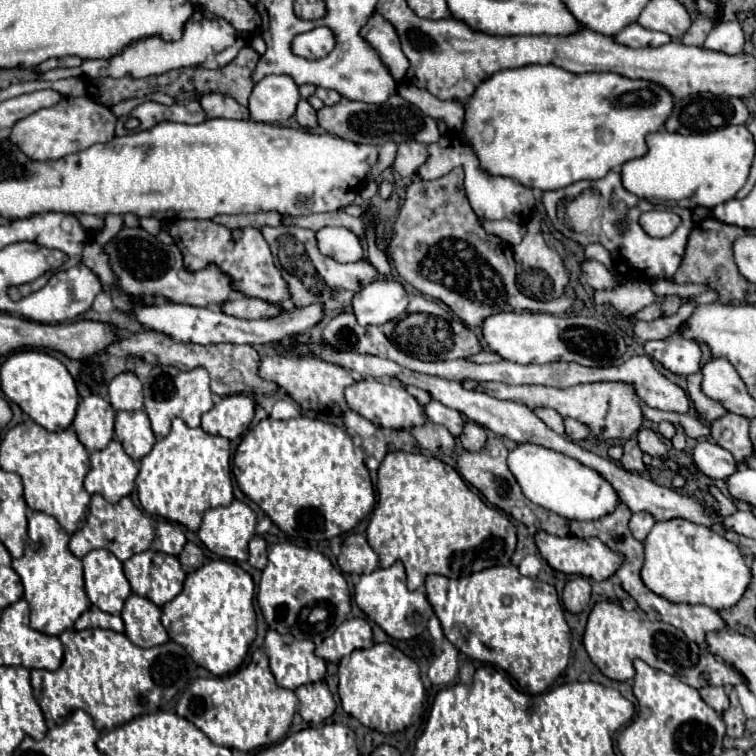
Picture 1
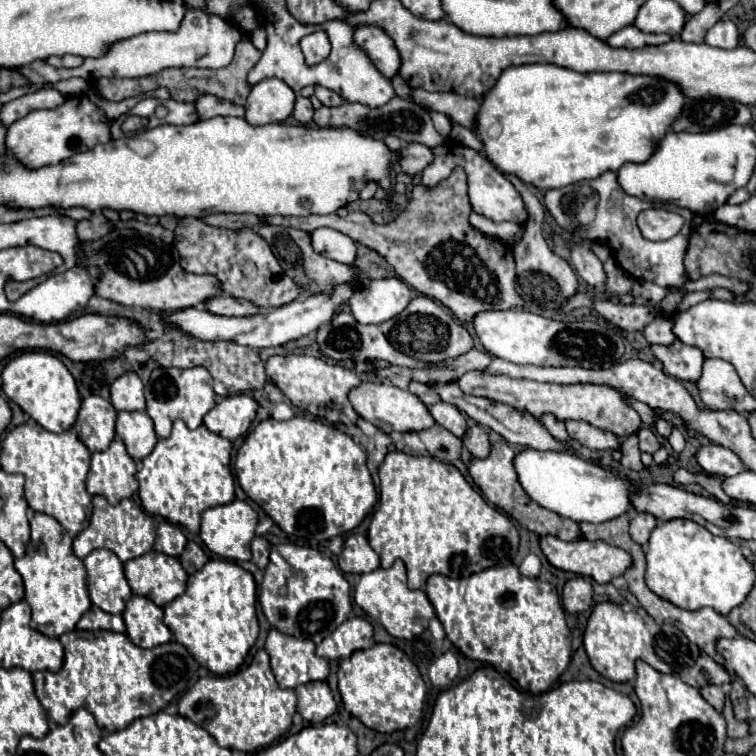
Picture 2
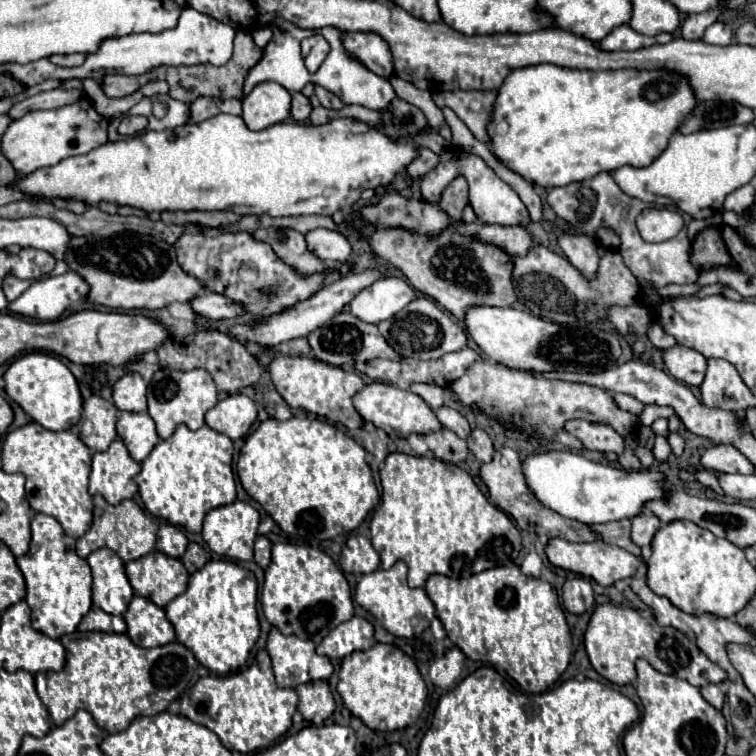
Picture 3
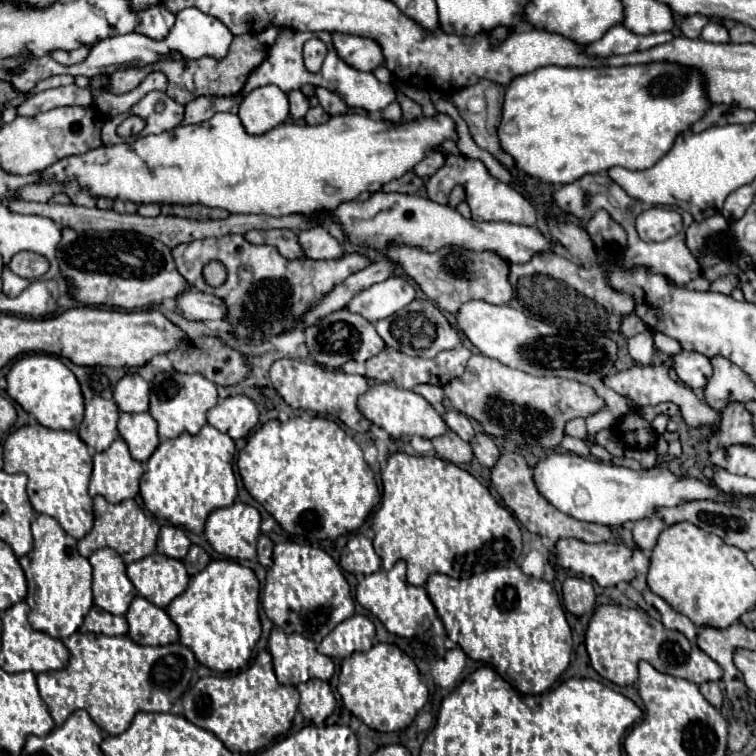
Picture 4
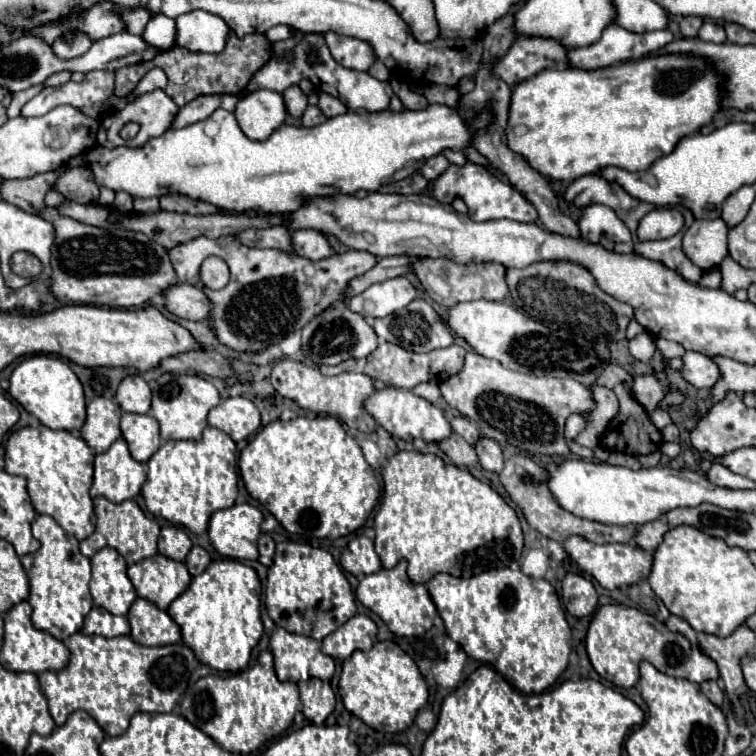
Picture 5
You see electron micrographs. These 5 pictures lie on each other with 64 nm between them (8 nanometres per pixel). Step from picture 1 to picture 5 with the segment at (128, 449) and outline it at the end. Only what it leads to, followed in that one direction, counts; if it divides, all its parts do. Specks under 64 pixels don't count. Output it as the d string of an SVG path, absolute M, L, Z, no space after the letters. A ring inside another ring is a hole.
M122 414L120 420L122 438L130 446L132 458L146 462L162 444L158 434L158 422L150 414Z

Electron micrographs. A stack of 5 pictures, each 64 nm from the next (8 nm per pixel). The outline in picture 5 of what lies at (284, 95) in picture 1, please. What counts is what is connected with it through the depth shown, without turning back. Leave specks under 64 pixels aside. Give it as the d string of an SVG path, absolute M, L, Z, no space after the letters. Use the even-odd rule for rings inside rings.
M256 90L240 98L236 106L236 120L250 140L266 140L286 118L282 94L274 90Z

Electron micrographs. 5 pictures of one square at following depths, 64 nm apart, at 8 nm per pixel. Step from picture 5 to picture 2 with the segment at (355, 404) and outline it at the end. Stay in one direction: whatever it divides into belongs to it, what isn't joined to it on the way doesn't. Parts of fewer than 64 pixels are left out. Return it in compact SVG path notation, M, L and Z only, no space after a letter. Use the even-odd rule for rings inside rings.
M270 356L266 362L266 376L290 398L290 402L314 416L326 418L330 422L352 424L358 416L348 402L348 392L360 384L360 378L338 362L326 362L314 356Z

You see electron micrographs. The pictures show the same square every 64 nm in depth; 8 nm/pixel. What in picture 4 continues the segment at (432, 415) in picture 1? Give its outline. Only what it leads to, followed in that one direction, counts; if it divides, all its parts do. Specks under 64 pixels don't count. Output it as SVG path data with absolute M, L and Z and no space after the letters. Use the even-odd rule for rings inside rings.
M448 410L446 414L442 414L442 420L444 420L446 426L448 426L450 430L454 430L462 440L468 442L468 440L474 436L474 428L472 428L472 424L470 424L470 420L468 420L466 414L462 414L462 412L458 412L458 410Z

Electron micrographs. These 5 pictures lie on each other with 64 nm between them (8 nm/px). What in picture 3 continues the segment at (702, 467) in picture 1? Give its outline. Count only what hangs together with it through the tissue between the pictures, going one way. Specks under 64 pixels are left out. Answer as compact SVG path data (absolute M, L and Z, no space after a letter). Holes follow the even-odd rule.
M716 444L706 448L700 462L706 470L720 472L720 474L736 474L736 472L752 474L754 472L754 466L748 462L748 458L744 458L734 446L728 446L728 444Z

